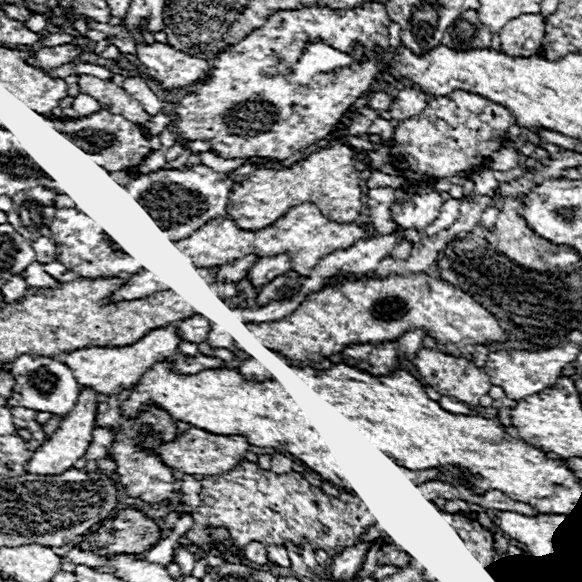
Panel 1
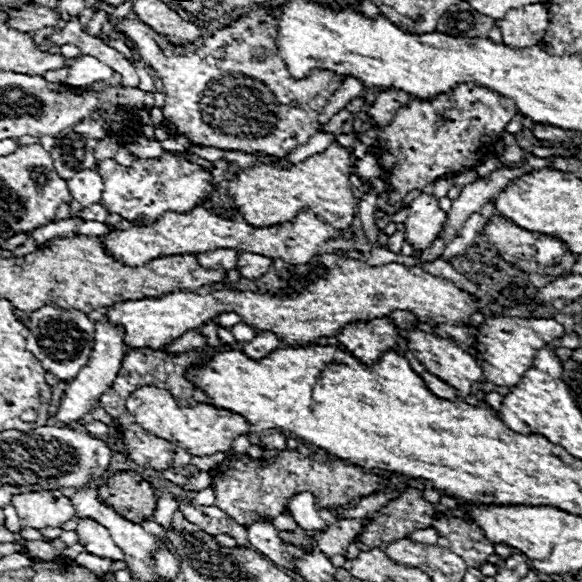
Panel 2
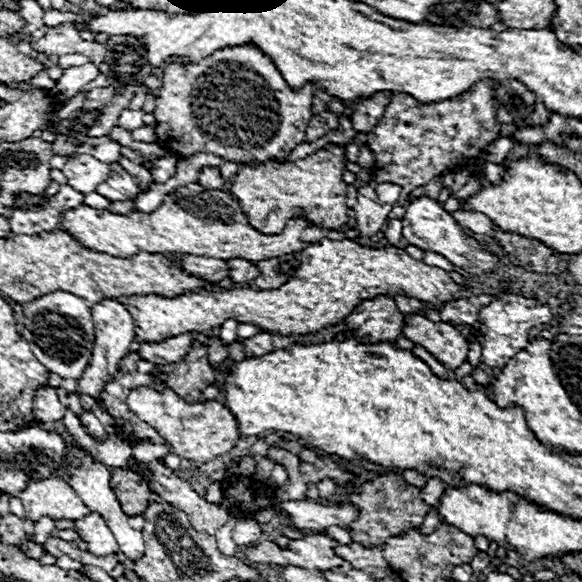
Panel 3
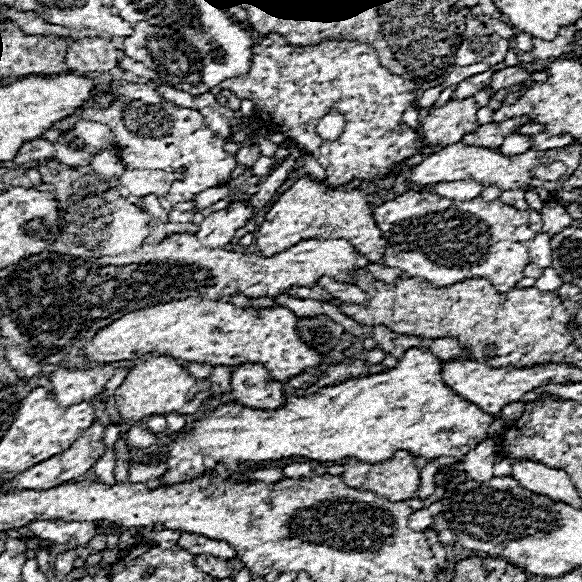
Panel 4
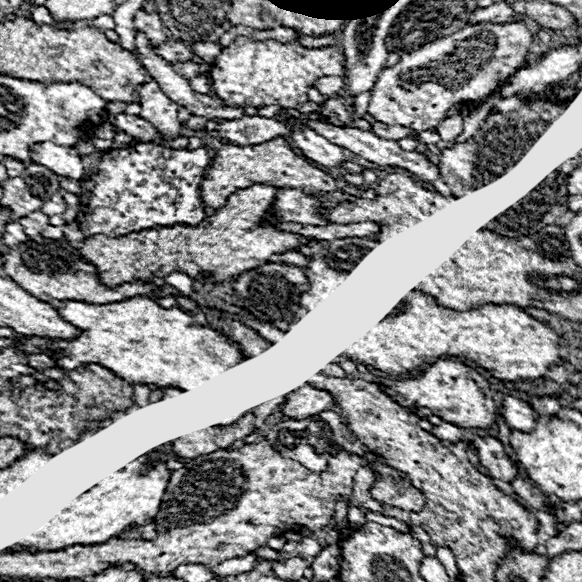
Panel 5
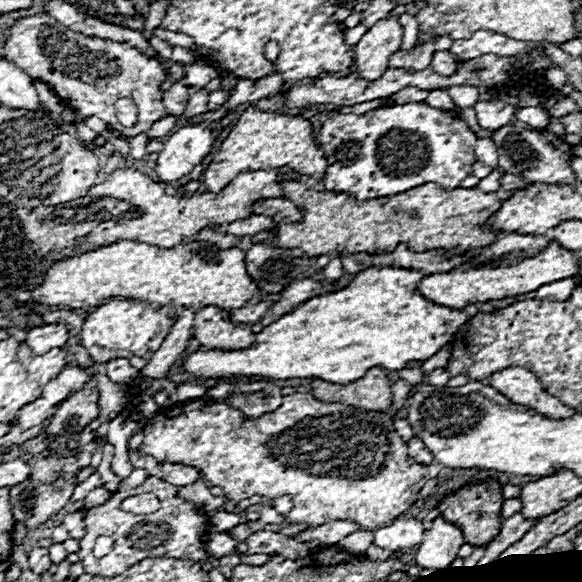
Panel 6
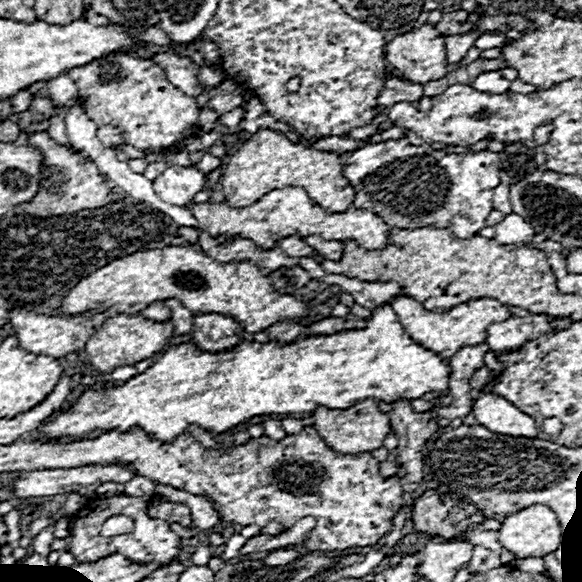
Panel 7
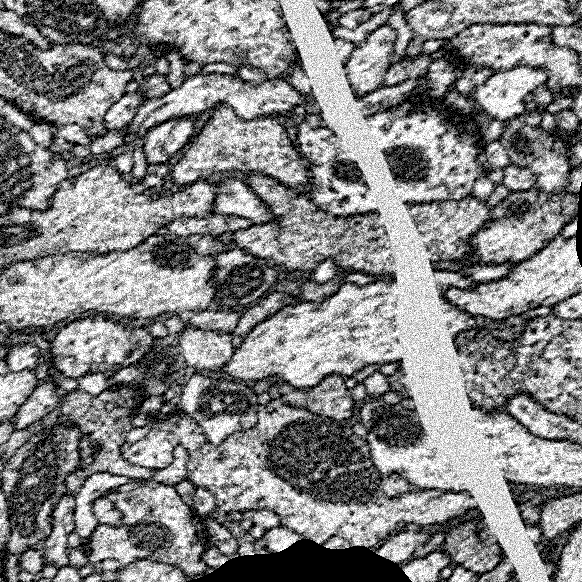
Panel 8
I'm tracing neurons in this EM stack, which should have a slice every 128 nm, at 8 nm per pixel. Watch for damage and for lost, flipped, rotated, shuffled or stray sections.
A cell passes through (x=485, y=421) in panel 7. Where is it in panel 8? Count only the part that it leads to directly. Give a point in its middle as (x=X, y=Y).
(x=548, y=426)

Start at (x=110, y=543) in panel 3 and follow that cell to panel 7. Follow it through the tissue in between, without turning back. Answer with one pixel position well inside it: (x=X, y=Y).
(x=437, y=562)

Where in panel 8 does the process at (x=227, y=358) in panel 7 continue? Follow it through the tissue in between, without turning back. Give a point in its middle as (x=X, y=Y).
(x=354, y=326)

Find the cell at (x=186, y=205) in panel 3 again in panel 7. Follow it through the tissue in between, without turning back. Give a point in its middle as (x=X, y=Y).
(x=282, y=212)

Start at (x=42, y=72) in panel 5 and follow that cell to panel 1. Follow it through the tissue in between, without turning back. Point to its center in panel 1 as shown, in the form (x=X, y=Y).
(x=3, y=77)

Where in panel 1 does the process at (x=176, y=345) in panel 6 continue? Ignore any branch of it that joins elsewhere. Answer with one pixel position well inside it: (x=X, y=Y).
(x=408, y=346)

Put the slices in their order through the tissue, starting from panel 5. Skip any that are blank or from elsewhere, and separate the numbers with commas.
5, 8, 6, 4, 7, 1, 2, 3

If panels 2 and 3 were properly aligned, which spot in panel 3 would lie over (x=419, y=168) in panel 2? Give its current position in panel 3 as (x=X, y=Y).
(x=413, y=163)

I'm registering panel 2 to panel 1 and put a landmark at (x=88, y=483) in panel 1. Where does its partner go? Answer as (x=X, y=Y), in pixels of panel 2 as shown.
(x=98, y=443)

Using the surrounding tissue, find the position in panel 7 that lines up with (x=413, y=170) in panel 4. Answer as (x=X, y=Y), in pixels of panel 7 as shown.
(x=377, y=119)

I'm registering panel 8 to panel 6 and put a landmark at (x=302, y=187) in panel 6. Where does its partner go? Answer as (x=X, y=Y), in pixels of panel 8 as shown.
(x=290, y=195)

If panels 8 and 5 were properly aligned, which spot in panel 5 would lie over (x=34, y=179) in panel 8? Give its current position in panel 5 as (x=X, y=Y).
(x=463, y=189)

